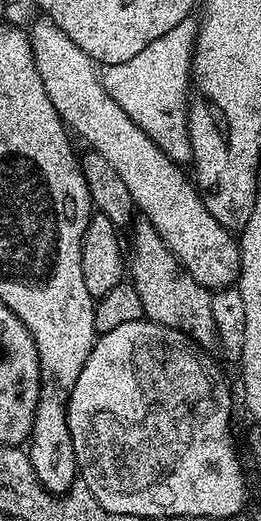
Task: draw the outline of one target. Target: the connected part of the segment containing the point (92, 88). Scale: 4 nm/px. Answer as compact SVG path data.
M39 18L30 27L32 41L32 57L38 66L38 78L42 78L42 86L46 86L46 94L50 94L50 102L54 102L54 110L60 119L77 137L88 143L89 149L95 150L118 170L122 182L126 182L126 190L130 190L130 198L137 209L140 208L145 219L154 226L162 242L176 255L178 262L197 280L203 288L219 290L231 288L240 279L240 241L218 218L206 210L203 195L195 183L184 173L185 169L171 160L151 138L145 134L141 125L133 122L118 106L114 98L104 89L104 81L98 71L95 60L91 60L75 42L61 30L53 20Z

